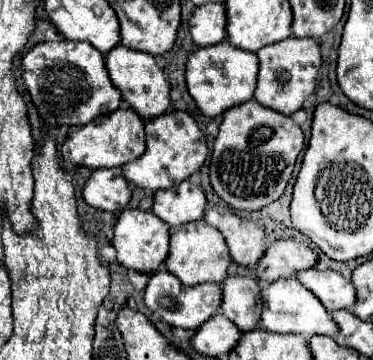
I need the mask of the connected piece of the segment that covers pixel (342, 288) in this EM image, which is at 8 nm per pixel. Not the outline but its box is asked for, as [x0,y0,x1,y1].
[295,269,355,311]

